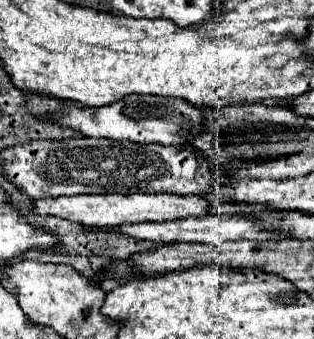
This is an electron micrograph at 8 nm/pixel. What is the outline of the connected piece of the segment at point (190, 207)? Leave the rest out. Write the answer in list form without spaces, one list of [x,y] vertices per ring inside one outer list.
[[[75,195],[75,197],[43,197],[31,203],[35,215],[53,215],[67,219],[71,223],[81,223],[85,227],[115,227],[123,223],[145,223],[145,221],[171,221],[171,219],[185,219],[185,217],[199,217],[209,213],[207,199],[201,195]]]

